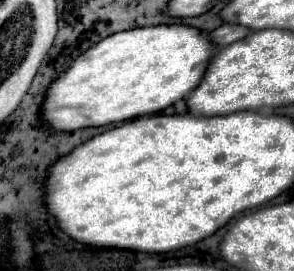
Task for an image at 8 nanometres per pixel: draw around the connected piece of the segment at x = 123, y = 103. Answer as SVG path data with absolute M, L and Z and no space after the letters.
M159 24L149 28L115 32L81 52L69 64L69 68L49 84L45 100L41 104L39 120L43 120L49 132L75 132L161 112L177 100L183 100L195 88L195 84L199 84L211 52L215 52L215 48L211 48L211 44L203 40L203 32L191 26Z

